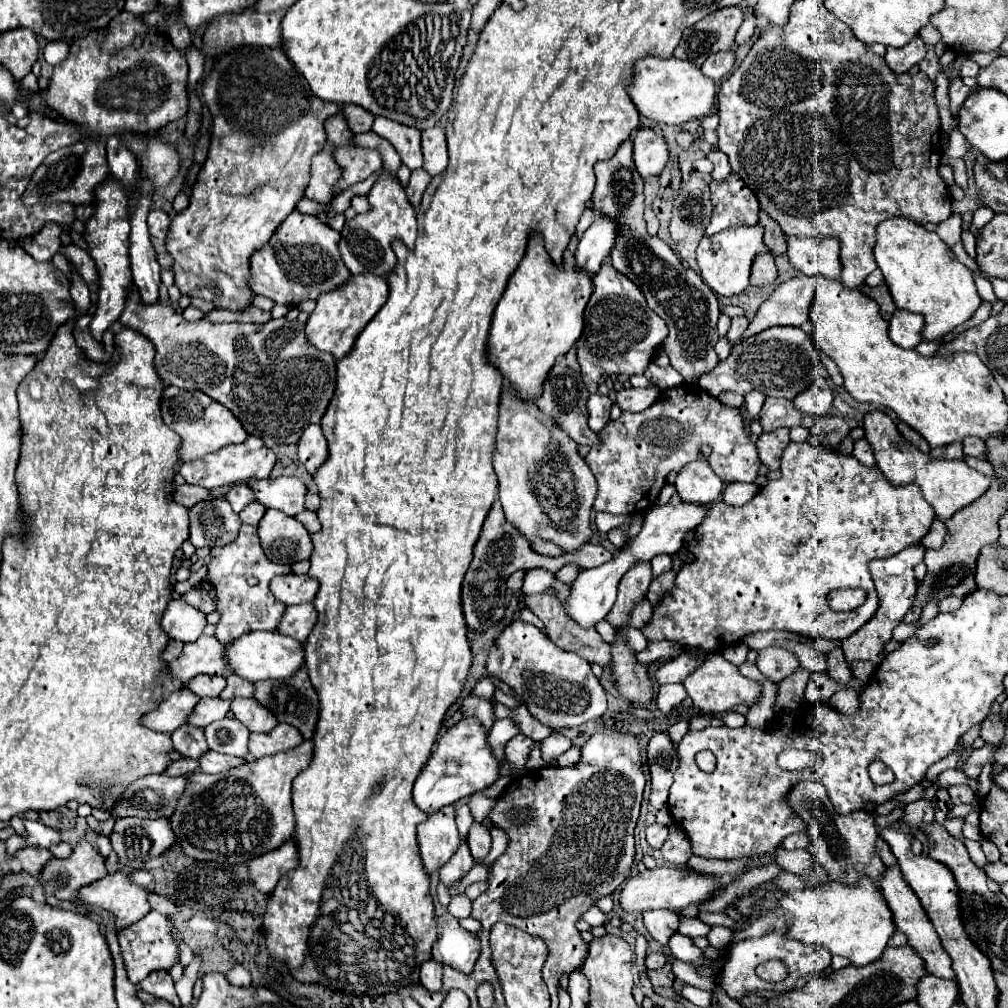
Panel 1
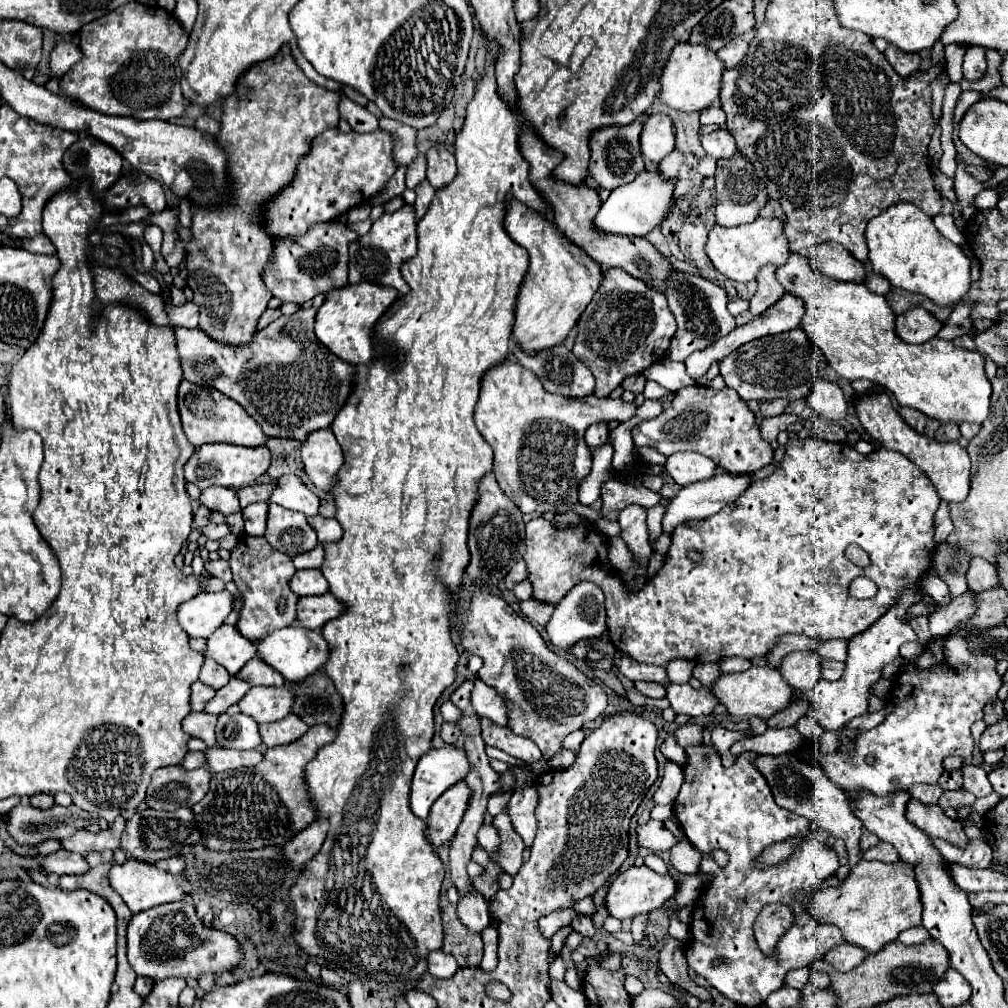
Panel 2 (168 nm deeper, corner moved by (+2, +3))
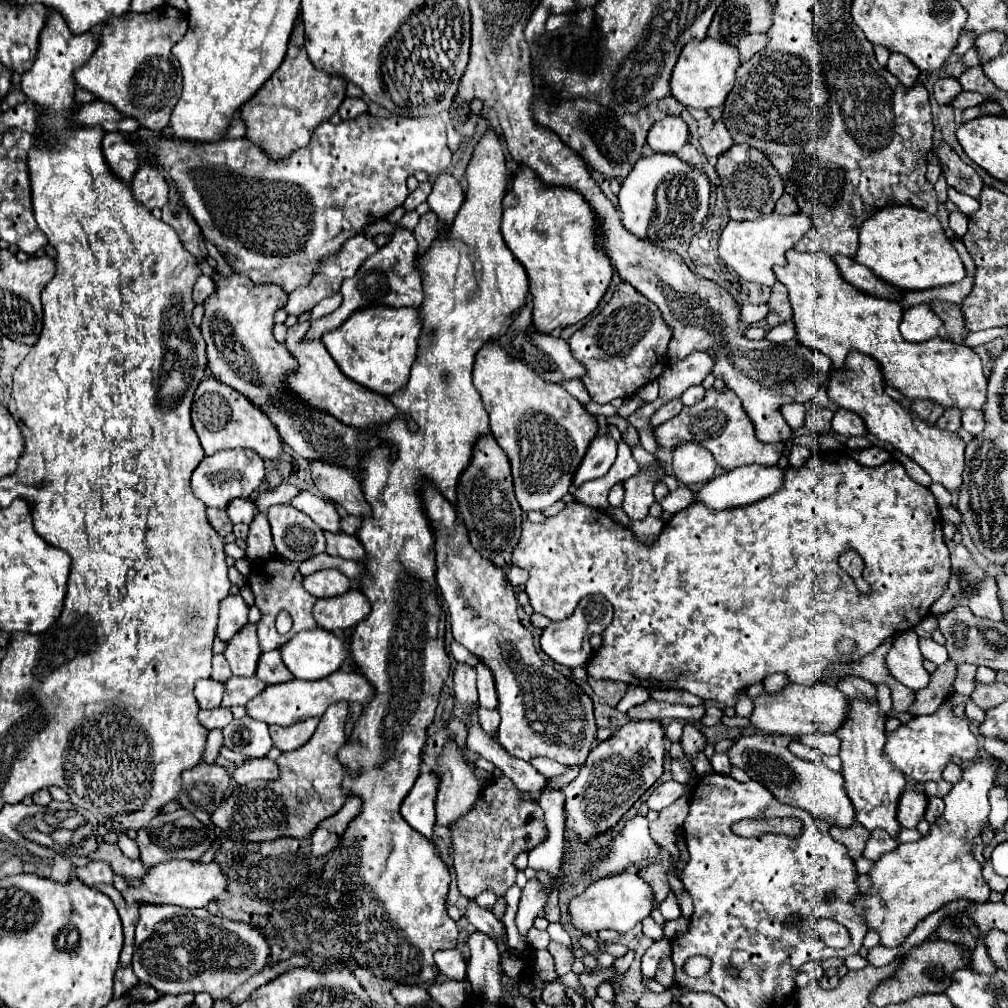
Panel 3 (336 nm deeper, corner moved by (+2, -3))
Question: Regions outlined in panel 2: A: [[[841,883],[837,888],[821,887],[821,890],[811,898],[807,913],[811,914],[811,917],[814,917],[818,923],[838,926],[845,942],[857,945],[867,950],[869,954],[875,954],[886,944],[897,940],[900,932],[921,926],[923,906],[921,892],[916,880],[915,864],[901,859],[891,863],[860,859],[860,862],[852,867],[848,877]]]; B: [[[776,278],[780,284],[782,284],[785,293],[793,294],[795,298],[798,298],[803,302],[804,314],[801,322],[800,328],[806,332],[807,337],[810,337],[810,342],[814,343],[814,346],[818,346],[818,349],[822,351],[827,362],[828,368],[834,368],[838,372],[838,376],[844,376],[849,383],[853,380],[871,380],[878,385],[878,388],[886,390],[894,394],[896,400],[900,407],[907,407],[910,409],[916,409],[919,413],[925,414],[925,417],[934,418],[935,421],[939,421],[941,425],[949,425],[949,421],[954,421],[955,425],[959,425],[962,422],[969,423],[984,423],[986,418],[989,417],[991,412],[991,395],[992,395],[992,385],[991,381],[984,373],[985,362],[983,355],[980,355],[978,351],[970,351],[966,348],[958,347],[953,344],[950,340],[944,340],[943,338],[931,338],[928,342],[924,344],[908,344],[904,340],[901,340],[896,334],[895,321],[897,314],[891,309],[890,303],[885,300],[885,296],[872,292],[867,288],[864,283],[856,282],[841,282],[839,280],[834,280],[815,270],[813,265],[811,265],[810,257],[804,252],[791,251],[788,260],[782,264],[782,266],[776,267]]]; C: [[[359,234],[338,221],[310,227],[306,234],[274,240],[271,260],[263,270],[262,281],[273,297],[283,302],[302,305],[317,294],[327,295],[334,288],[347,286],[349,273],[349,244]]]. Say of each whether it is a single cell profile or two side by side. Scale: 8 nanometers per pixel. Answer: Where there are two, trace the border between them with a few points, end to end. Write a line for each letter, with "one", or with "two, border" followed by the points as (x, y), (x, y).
A: one
B: one
C: one

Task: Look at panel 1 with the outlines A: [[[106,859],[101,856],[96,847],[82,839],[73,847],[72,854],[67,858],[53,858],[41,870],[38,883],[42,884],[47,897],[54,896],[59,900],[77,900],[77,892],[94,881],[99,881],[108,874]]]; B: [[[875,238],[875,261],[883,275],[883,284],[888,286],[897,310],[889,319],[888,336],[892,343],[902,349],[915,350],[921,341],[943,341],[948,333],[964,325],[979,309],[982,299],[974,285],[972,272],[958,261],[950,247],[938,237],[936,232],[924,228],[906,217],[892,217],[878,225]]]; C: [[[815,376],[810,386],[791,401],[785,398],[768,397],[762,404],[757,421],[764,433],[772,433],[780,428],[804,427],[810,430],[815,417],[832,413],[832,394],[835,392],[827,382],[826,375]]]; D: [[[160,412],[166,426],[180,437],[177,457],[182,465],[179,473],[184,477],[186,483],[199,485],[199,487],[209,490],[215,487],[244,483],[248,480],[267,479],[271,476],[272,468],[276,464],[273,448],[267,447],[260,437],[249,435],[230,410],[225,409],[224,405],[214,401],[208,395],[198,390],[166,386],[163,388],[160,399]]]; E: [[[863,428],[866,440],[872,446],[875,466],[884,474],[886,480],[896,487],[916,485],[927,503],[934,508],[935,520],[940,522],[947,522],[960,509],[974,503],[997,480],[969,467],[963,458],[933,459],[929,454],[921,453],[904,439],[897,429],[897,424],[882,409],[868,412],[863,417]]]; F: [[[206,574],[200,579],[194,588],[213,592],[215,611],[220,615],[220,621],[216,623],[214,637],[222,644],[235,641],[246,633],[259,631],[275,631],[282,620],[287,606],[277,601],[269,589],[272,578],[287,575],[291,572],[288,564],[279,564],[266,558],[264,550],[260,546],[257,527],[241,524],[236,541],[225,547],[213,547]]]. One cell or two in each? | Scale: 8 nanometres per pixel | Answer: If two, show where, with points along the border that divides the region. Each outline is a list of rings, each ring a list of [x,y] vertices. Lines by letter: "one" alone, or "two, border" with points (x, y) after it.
A: one
B: two, border (897, 309), (911, 310), (920, 315), (923, 319), (920, 329), (920, 335), (923, 339)
C: two, border (791, 400), (791, 403), (802, 413), (810, 414), (814, 417)
D: two, border (248, 434), (241, 442), (227, 444), (199, 458), (182, 463)
E: one
F: one

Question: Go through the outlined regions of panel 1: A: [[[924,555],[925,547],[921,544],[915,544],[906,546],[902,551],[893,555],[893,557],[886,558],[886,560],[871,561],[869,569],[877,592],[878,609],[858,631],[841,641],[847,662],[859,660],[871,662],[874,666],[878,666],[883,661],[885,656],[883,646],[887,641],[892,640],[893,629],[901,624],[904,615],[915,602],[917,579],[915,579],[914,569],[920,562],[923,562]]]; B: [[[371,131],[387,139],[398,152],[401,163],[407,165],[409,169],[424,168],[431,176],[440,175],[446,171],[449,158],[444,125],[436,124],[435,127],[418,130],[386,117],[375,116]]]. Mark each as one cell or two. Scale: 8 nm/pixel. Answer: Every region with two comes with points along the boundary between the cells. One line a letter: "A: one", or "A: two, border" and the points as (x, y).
A: one
B: two, border (421, 130), (420, 150), (423, 167)

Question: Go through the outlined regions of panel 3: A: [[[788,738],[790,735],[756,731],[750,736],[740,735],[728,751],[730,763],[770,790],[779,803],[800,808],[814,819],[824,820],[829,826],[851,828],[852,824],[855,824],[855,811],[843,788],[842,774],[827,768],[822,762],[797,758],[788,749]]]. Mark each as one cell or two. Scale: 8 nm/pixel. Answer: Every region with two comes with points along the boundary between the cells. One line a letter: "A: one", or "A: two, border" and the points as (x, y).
A: one

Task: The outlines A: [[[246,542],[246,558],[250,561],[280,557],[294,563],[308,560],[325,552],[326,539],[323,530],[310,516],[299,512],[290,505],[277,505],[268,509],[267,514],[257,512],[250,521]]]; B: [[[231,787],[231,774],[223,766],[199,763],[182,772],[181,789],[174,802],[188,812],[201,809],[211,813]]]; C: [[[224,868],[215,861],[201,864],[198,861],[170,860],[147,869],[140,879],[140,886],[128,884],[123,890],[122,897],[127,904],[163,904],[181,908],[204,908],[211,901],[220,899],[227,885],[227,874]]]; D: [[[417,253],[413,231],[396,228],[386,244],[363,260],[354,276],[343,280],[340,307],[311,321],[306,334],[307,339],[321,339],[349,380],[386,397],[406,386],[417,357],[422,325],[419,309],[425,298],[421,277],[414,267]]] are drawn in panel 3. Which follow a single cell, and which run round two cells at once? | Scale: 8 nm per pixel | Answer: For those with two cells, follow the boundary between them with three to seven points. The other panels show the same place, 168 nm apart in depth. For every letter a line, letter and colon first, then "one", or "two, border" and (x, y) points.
A: two, border (267, 514), (272, 543), (277, 556)
B: one
C: one
D: two, border (418, 309), (378, 304), (362, 306), (337, 327), (326, 331), (321, 338)

